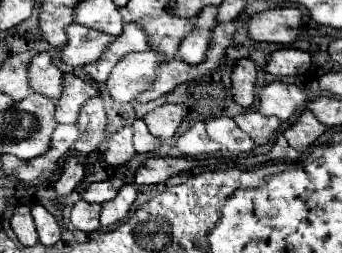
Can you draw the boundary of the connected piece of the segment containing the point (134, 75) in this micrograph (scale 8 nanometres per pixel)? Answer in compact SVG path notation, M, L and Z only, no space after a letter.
M151 51L129 53L111 69L105 81L105 89L109 91L115 103L129 103L137 97L137 93L149 87L149 81L153 81L157 65L165 61L167 59L159 59Z

